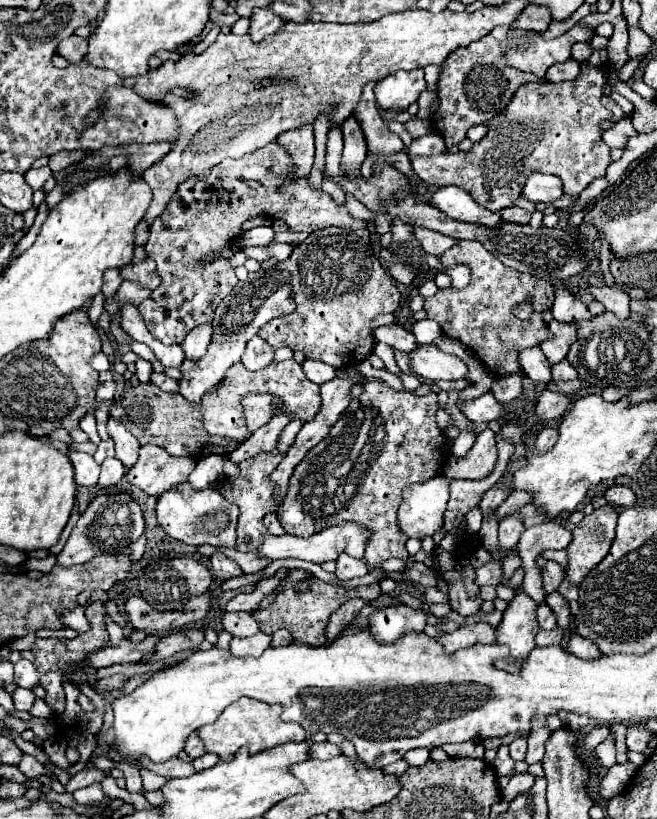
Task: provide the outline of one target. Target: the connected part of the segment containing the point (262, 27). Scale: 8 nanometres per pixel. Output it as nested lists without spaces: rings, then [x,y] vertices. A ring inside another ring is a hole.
[[[255,9],[255,13],[251,15],[249,35],[257,43],[269,35],[275,35],[283,25],[285,21],[279,15],[275,15],[271,9]]]

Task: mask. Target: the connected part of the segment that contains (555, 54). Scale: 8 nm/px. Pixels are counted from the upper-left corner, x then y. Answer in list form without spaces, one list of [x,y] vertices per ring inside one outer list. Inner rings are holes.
[[[577,23],[577,25],[571,27],[567,33],[563,33],[563,35],[557,37],[557,39],[551,39],[551,41],[541,39],[537,33],[519,31],[519,29],[511,29],[511,27],[495,27],[495,29],[491,31],[491,35],[503,45],[503,51],[507,53],[507,59],[509,59],[511,67],[515,67],[515,69],[519,69],[519,71],[531,71],[531,73],[535,73],[537,77],[545,77],[547,69],[549,69],[553,63],[569,61],[569,59],[571,59],[571,47],[573,47],[573,43],[577,43],[577,41],[591,41],[593,29],[587,27],[587,25],[583,25],[583,23]]]

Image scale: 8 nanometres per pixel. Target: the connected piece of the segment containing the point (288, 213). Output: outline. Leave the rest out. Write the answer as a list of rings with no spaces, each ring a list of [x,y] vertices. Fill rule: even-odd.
[[[271,141],[257,151],[243,155],[241,159],[223,159],[219,165],[211,169],[211,173],[205,179],[191,177],[189,181],[183,181],[177,187],[175,195],[171,197],[163,215],[157,217],[151,225],[149,241],[145,243],[145,253],[157,263],[161,285],[137,309],[155,339],[159,339],[163,345],[175,345],[175,343],[181,343],[183,337],[193,327],[213,321],[213,313],[217,305],[229,295],[229,291],[239,281],[235,275],[235,269],[221,255],[221,251],[243,233],[241,225],[245,221],[255,219],[259,215],[269,217],[273,221],[281,219],[289,225],[289,229],[305,231],[305,233],[331,227],[331,225],[351,227],[351,229],[367,227],[367,221],[361,221],[349,215],[345,205],[337,205],[329,193],[325,193],[323,189],[313,189],[309,185],[309,177],[297,177],[293,157],[291,153],[287,153],[287,149],[279,141]]]

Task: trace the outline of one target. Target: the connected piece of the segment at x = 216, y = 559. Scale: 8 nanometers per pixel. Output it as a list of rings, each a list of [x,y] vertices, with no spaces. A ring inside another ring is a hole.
[[[215,553],[211,557],[211,573],[219,581],[225,581],[225,579],[231,579],[231,577],[241,577],[243,575],[241,567],[233,559],[229,559],[229,557],[221,555],[221,553]]]

